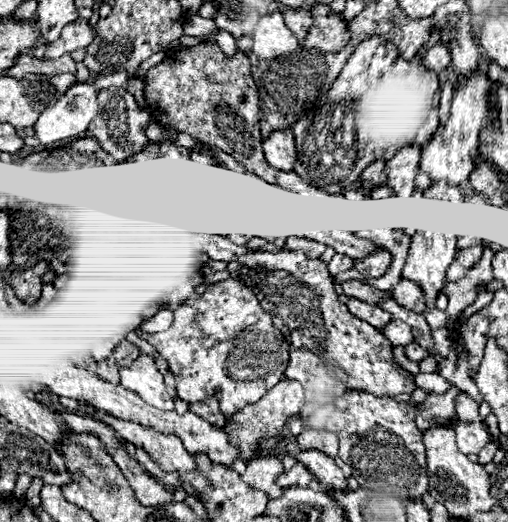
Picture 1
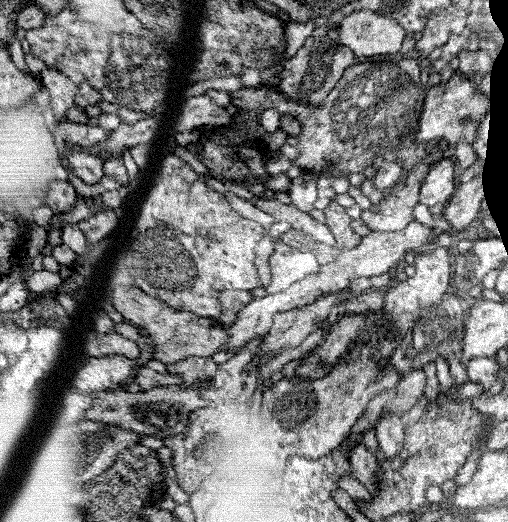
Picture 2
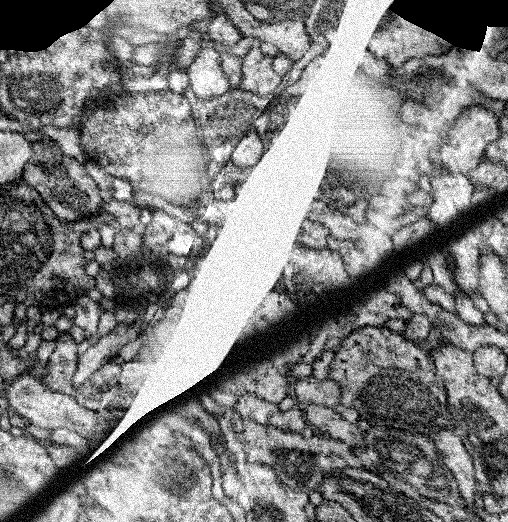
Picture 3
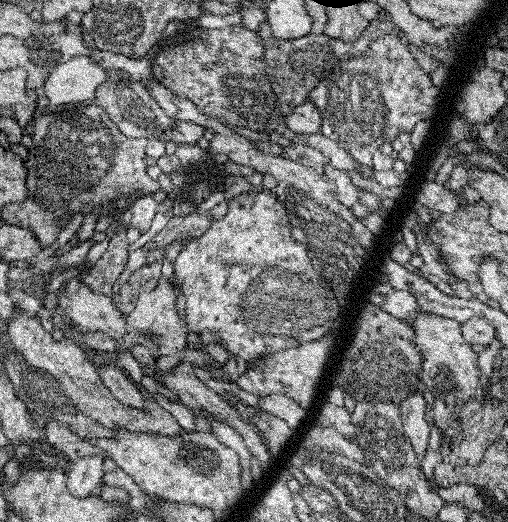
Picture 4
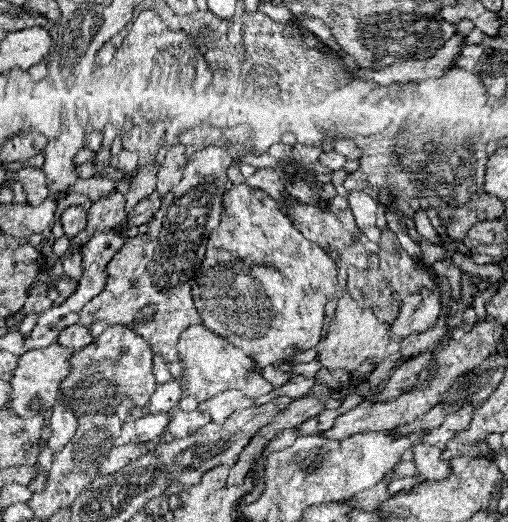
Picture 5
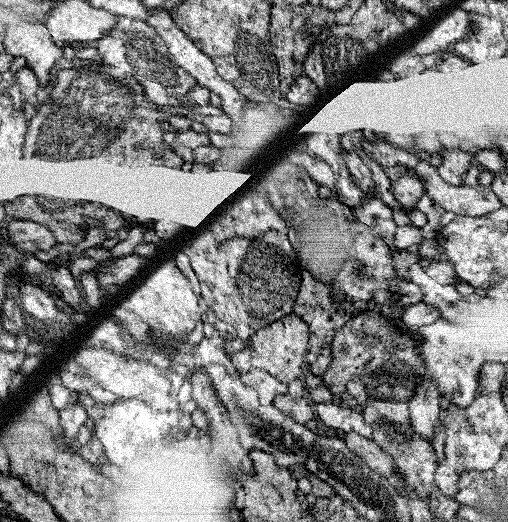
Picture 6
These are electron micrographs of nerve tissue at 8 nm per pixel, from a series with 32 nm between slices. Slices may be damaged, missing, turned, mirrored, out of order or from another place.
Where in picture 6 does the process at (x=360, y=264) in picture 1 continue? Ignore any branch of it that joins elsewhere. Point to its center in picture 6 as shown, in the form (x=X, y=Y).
(x=385, y=155)

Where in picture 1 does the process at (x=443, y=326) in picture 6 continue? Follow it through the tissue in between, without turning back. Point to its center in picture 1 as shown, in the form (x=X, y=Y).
(x=462, y=486)

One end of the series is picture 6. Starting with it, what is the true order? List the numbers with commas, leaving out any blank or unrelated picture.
6, 5, 4, 3, 2, 1

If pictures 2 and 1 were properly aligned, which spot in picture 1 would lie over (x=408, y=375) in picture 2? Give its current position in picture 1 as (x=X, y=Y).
(x=57, y=490)

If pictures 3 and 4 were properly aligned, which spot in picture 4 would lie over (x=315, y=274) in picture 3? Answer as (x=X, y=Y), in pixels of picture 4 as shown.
(x=308, y=189)

